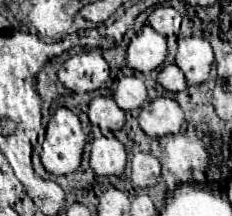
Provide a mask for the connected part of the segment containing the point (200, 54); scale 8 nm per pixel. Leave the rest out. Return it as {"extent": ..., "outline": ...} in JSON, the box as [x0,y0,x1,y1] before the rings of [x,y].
{"extent":[176,38,214,84],"outline":[[[182,38],[178,42],[178,52],[176,52],[176,64],[184,72],[186,82],[192,84],[202,84],[206,82],[210,68],[214,62],[212,46],[204,38]]]}

